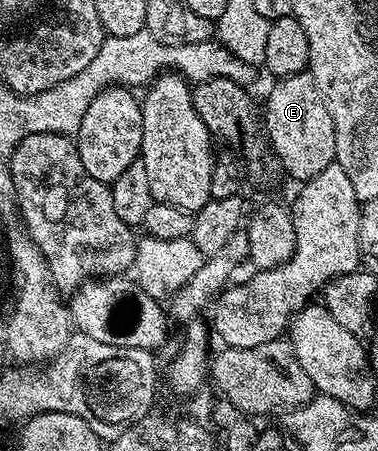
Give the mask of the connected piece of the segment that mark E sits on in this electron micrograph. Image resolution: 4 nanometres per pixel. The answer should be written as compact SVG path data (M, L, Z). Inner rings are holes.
M297 74L279 78L273 83L270 95L264 102L264 129L273 157L301 184L320 176L324 168L336 161L336 132L332 128L332 116L316 88L316 80L311 74Z

